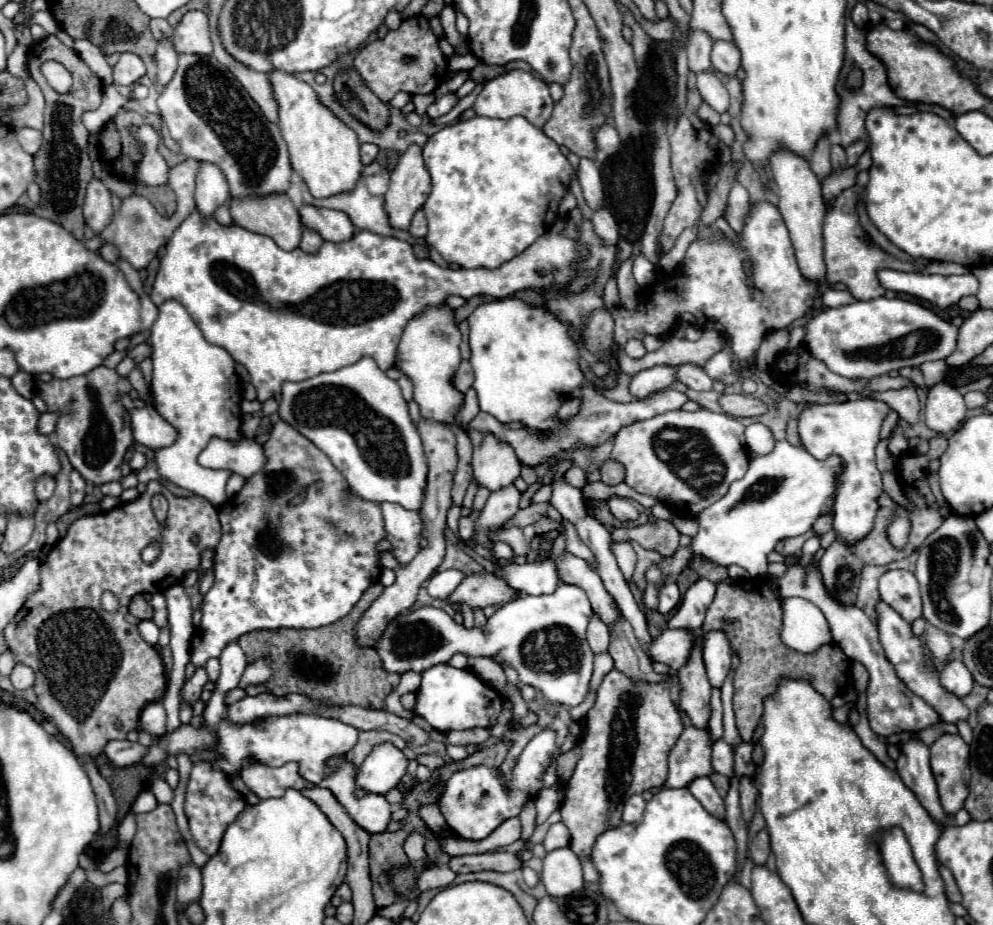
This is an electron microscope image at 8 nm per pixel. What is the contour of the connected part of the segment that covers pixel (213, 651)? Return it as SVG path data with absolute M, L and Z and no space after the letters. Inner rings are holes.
M277 421L273 431L271 431L271 437L269 441L265 443L265 455L267 455L267 465L263 471L259 471L257 475L253 475L251 479L245 481L243 489L233 495L231 499L227 499L227 505L223 503L219 507L219 519L221 519L221 525L223 525L223 537L219 541L219 545L215 547L215 583L213 587L203 595L203 605L201 605L201 629L197 629L197 633L193 635L191 639L191 657L189 661L195 665L195 667L205 667L207 659L209 657L219 657L221 651L225 649L227 643L231 641L237 641L241 635L249 633L249 631L255 631L255 629L283 629L283 627L293 627L293 629L315 629L315 627L325 627L325 625L331 625L335 621L339 621L341 617L345 617L353 605L361 599L363 591L377 583L379 581L379 573L381 573L381 565L379 565L379 551L375 549L377 541L385 539L385 529L383 529L383 517L381 517L381 509L377 503L371 503L371 501L363 501L361 497L357 495L351 495L347 497L347 481L343 479L343 475L333 467L333 463L329 461L329 457L317 449L305 435L301 435L297 429L293 429L289 423L285 421ZM307 485L309 491L307 491L307 497L301 505L289 505L289 499L299 491L299 487Z

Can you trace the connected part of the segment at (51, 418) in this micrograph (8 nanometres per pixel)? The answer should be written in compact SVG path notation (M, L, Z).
M41 413L39 423L37 423L37 431L41 435L51 435L55 431L55 423L57 423L57 413Z

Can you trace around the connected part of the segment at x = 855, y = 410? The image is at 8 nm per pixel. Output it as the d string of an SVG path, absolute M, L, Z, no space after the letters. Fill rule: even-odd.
M859 399L847 403L813 403L799 417L799 437L803 447L817 459L839 455L843 459L843 471L839 473L839 487L833 505L833 529L837 537L847 543L863 539L875 521L879 509L879 495L883 493L881 473L875 465L875 447L879 443L879 431L889 407L883 401Z

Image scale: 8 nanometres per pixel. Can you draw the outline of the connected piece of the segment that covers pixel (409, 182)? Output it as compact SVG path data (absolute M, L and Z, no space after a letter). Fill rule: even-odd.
M411 145L399 159L395 171L391 173L389 179L389 191L385 193L385 211L389 215L389 223L393 227L399 229L409 229L411 225L411 217L415 215L415 211L419 207L423 207L427 195L431 189L431 177L429 171L425 169L425 161L423 161L423 149L421 145Z

